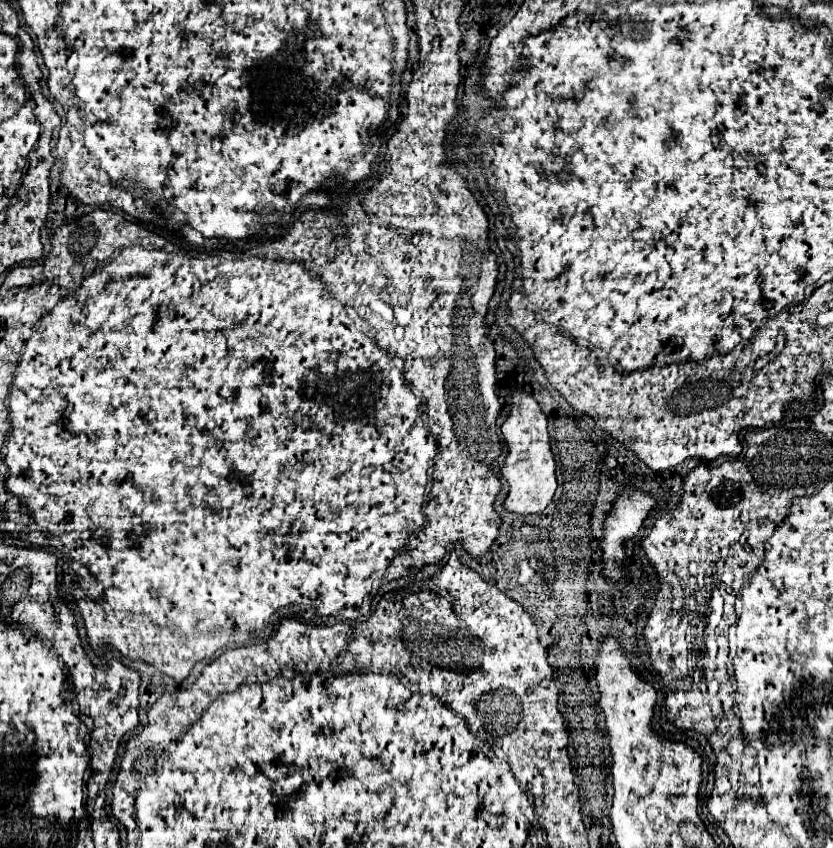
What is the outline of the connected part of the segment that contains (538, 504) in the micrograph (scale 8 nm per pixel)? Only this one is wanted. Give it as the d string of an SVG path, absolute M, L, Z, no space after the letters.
M525 391L513 393L513 409L511 415L505 419L501 431L509 445L509 455L505 467L501 469L501 475L509 483L509 495L503 507L519 515L541 513L551 503L553 493L557 489L555 459L551 453L549 433L547 433L547 417L531 395L527 395Z

